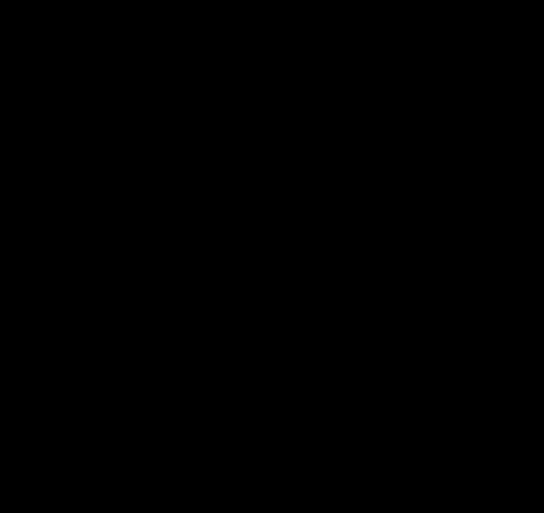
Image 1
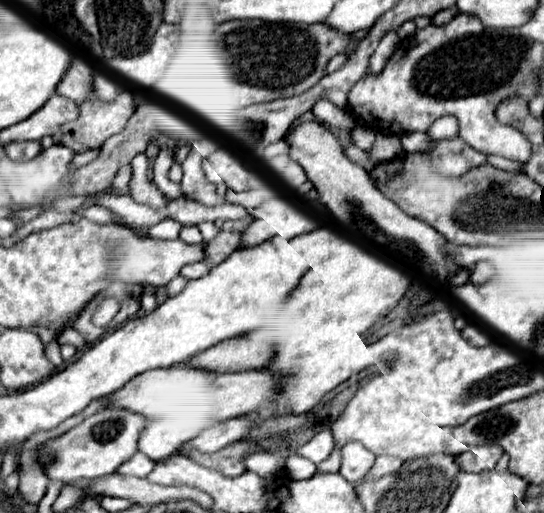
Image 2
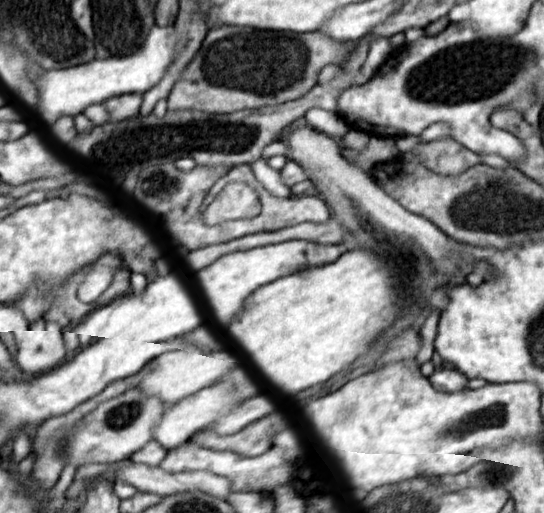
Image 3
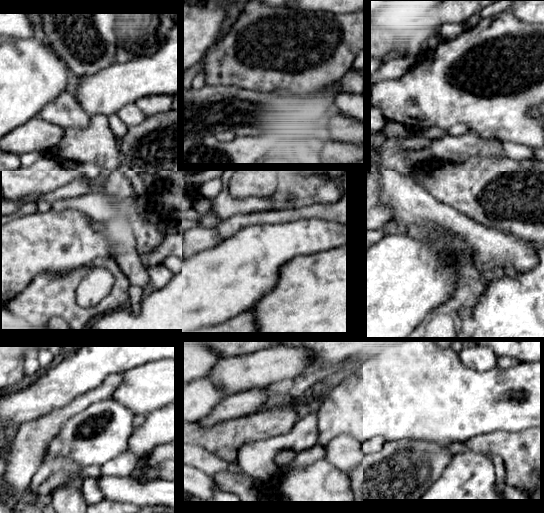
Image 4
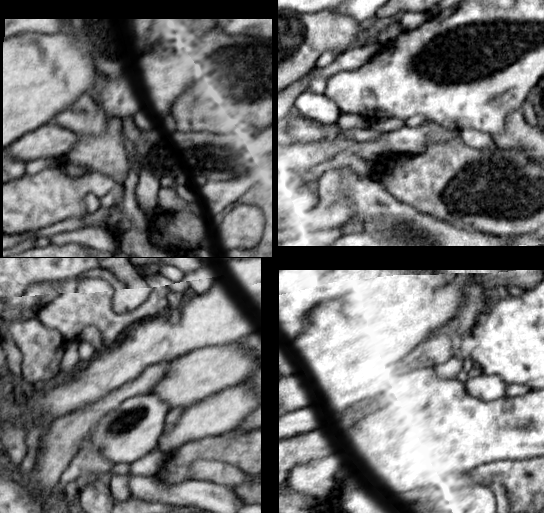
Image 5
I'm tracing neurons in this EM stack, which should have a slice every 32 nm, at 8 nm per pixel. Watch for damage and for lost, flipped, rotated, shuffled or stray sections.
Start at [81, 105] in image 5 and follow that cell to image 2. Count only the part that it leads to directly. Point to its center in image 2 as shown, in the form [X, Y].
[77, 85]

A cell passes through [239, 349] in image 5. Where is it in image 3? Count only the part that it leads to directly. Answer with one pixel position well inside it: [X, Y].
[176, 375]

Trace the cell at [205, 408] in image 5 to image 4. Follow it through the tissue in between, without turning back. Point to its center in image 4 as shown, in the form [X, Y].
[193, 401]

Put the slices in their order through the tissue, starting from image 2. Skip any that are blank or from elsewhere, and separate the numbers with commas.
2, 3, 4, 5

